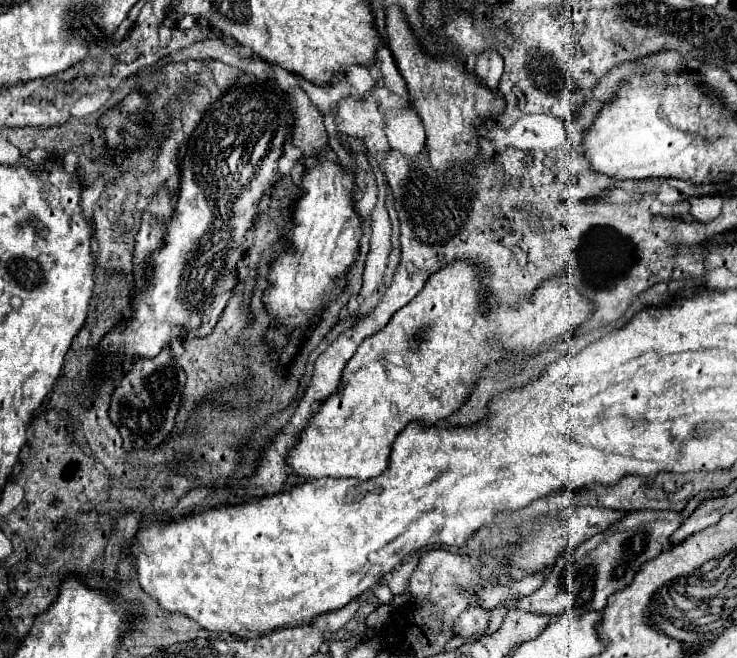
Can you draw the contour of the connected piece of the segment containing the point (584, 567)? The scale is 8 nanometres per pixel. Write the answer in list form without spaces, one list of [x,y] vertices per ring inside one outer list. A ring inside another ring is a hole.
[[[670,510],[626,512],[608,530],[596,534],[594,538],[586,540],[572,552],[560,556],[548,580],[544,580],[544,584],[534,594],[518,600],[518,606],[522,610],[546,616],[560,616],[564,612],[570,616],[580,616],[590,610],[602,610],[610,594],[626,588],[636,576],[636,572],[642,568],[642,564],[664,550],[668,538],[680,528],[680,524],[682,524],[680,514]]]

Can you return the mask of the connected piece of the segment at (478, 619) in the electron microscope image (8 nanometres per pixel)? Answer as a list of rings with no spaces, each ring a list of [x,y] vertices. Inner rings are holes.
[[[468,608],[454,624],[454,630],[458,636],[472,636],[476,632],[482,632],[488,628],[490,612],[484,608]]]

